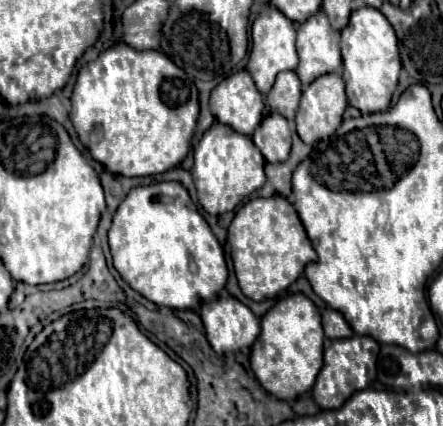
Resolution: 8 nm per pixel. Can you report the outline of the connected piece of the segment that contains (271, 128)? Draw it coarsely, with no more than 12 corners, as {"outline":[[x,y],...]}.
{"outline":[[269,113],[253,133],[265,161],[281,163],[291,151],[285,117]]}

